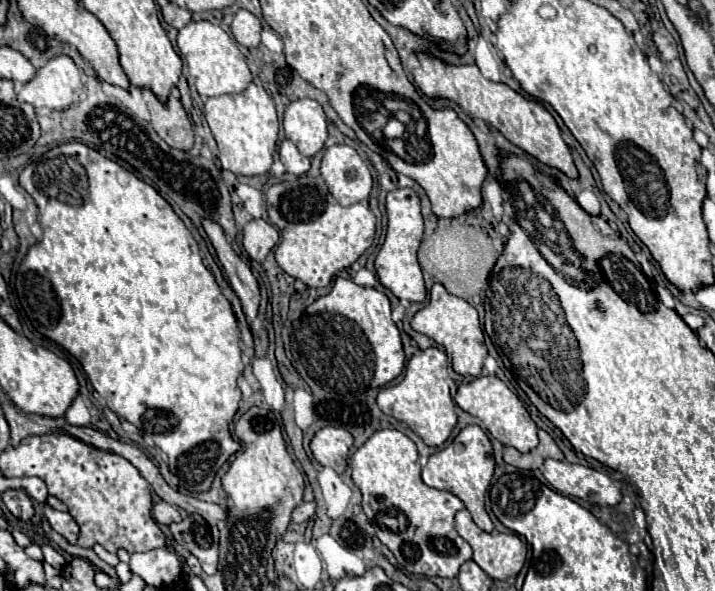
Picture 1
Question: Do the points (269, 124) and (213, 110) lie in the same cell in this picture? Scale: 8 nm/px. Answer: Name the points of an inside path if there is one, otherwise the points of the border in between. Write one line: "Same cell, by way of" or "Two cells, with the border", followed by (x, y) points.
Same cell, by way of (257, 132)

